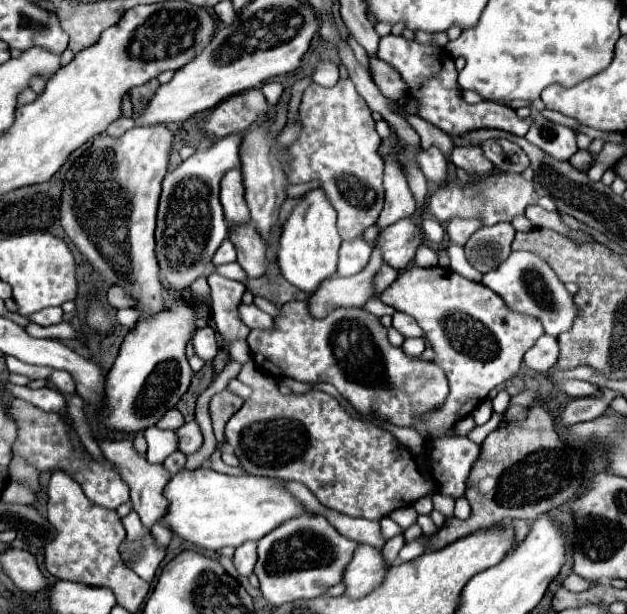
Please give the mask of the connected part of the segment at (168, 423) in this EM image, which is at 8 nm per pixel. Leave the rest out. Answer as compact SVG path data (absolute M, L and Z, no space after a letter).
M173 407L173 409L169 409L169 413L165 413L165 417L161 417L161 421L157 421L157 425L155 427L159 427L159 429L179 429L181 425L183 425L185 421L183 421L183 415Z

